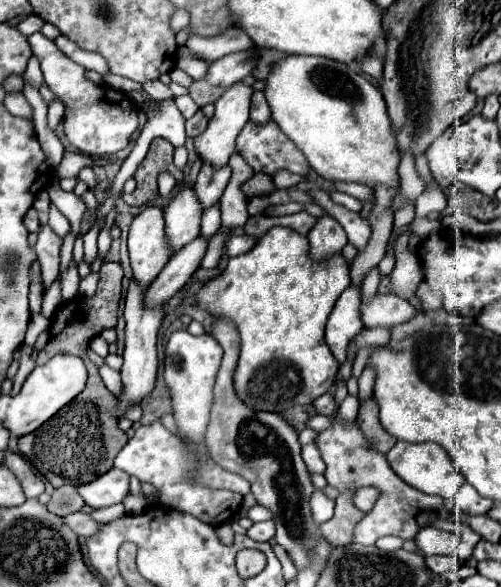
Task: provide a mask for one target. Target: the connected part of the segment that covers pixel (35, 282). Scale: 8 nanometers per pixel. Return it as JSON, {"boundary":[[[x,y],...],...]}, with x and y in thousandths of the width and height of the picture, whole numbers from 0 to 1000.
{"boundary":[[[72,446],[72,453],[64,457],[64,487],[60,487],[60,528],[68,535],[80,532],[80,518],[84,518],[84,487],[80,487],[80,453]]]}

